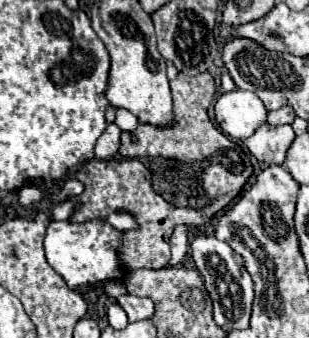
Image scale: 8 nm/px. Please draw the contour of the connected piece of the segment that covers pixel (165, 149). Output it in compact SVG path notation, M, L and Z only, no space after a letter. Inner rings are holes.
M179 72L177 78L171 80L171 92L173 92L173 106L175 106L175 120L177 120L177 126L175 126L173 130L155 130L155 128L149 126L149 124L139 124L139 126L137 126L137 132L135 132L137 142L133 142L127 132L121 134L121 148L119 148L119 156L117 156L117 158L113 158L113 160L109 160L109 162L93 160L93 162L89 162L85 168L81 168L77 174L71 174L71 176L69 176L69 178L79 178L79 180L85 182L85 192L83 192L81 196L77 196L77 198L71 198L71 200L75 200L75 202L79 204L79 206L77 206L77 212L71 216L71 222L85 222L85 220L93 220L93 218L103 218L103 220L105 220L111 212L115 212L115 210L119 210L119 208L129 210L129 212L137 218L137 222L139 222L141 228L139 228L139 230L129 230L129 232L125 232L125 236L123 236L123 246L121 246L121 252L119 252L119 256L121 256L121 260L123 260L123 264L125 264L127 270L137 270L137 268L155 268L155 270L157 270L157 268L165 268L167 262L169 262L169 258L171 258L171 254L169 254L169 238L171 238L171 234L173 234L173 228L175 228L177 224L183 224L183 226L189 226L189 228L207 226L209 220L211 220L217 212L221 212L221 210L227 208L233 200L239 198L239 194L243 192L243 186L245 186L245 184L249 182L249 178L253 176L251 160L247 158L247 154L243 152L243 148L237 146L233 140L229 140L223 132L219 132L219 130L211 124L211 120L209 120L207 110L209 110L209 104L213 102L213 98L215 98L215 80L213 80L213 76L211 76L209 72L203 72L203 74L199 74L199 76L187 76L187 74ZM113 164L121 164L121 168L115 170L113 176L111 176L111 174L103 174L103 170L111 168Z

